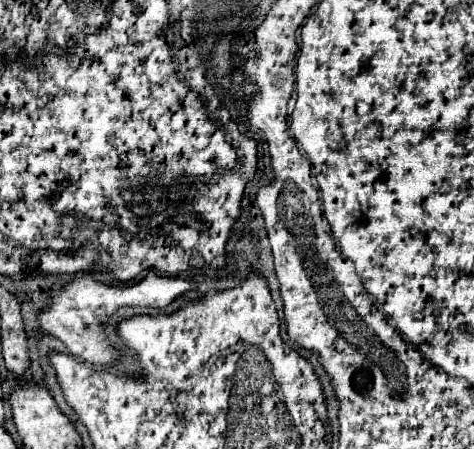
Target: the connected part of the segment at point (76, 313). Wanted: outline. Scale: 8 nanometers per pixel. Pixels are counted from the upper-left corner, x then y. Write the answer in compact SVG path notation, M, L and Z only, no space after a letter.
M148 271L148 275L138 281L138 283L128 283L128 285L104 285L100 281L94 281L90 275L72 279L66 285L52 285L48 291L48 307L44 307L38 313L38 323L40 327L58 337L66 349L76 355L82 357L88 363L94 365L108 365L110 361L116 359L114 349L108 345L104 333L102 333L102 323L106 323L106 317L110 313L114 313L118 307L156 307L156 309L164 309L172 299L180 297L184 291L194 289L194 285L186 279L180 277L162 277L154 271Z

